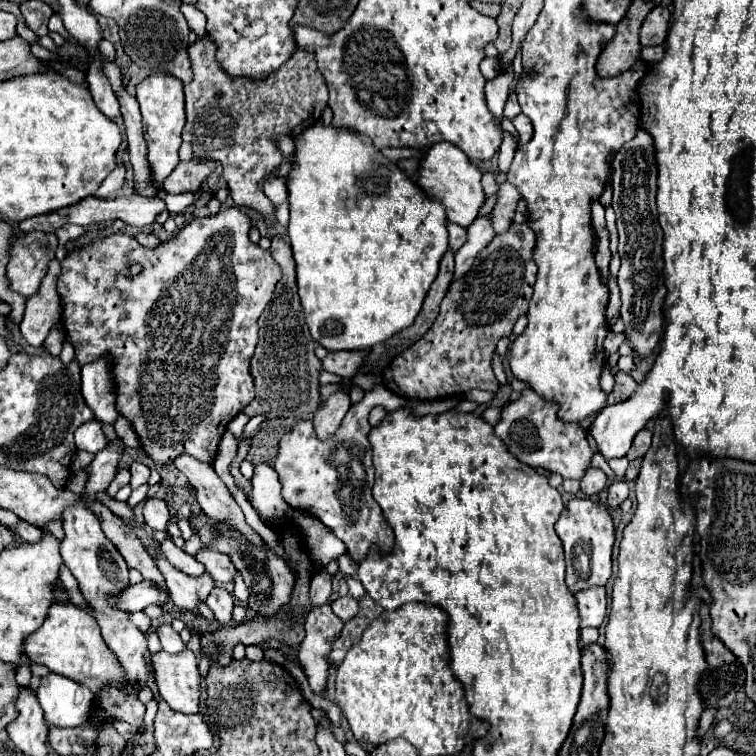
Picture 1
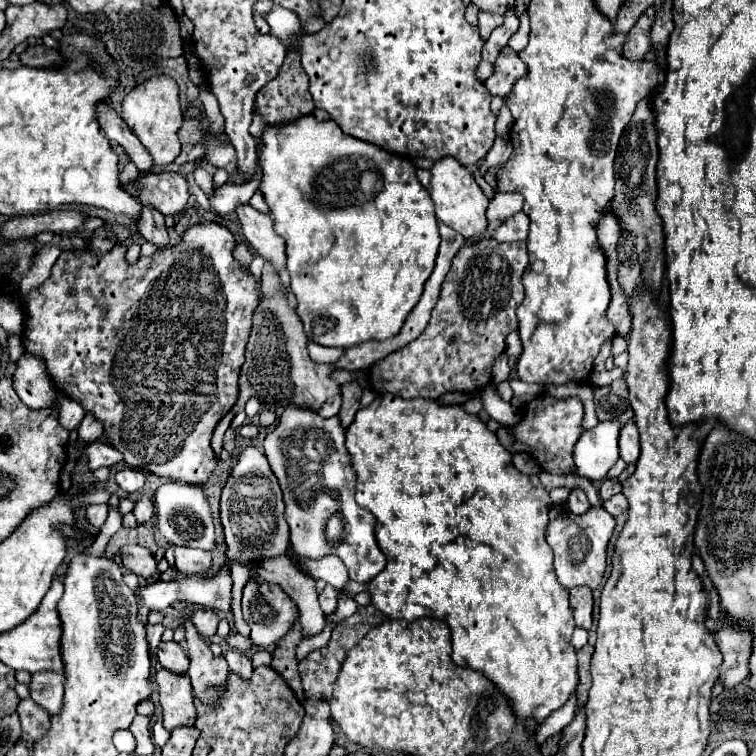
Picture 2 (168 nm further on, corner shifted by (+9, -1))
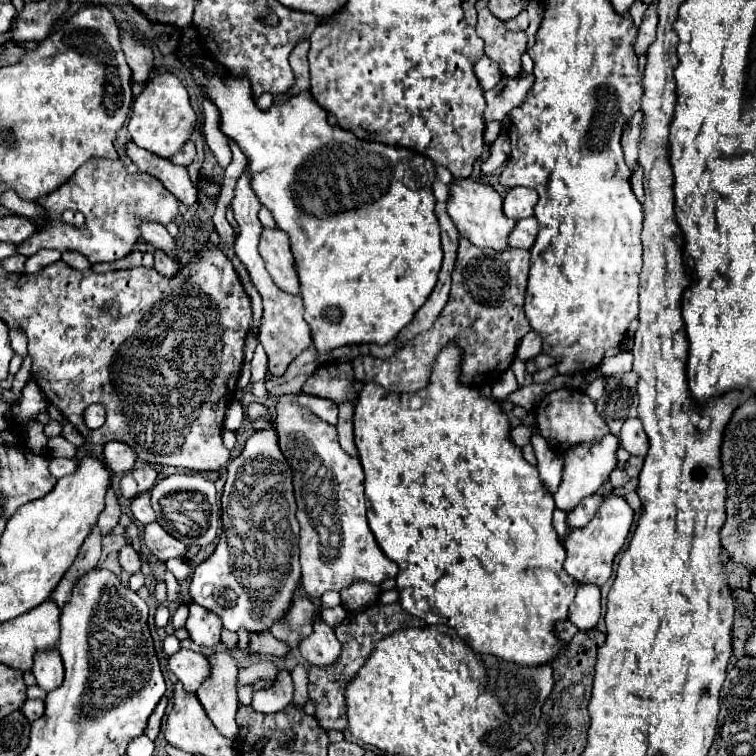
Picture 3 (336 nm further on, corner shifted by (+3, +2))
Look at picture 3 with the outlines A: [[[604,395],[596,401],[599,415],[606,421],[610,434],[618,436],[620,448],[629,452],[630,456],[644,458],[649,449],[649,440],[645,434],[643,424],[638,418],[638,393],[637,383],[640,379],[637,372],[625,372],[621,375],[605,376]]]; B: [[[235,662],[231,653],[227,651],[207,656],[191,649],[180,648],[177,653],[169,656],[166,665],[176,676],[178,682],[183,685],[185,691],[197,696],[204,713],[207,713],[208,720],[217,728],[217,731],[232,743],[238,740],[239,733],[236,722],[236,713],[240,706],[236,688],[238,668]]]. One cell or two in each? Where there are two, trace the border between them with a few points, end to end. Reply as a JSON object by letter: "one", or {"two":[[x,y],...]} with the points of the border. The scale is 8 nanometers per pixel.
{"A":{"two":[[637,418],[628,418],[620,426],[618,435]]},"B":{"two":[[208,656],[210,675],[197,689],[196,694]]}}

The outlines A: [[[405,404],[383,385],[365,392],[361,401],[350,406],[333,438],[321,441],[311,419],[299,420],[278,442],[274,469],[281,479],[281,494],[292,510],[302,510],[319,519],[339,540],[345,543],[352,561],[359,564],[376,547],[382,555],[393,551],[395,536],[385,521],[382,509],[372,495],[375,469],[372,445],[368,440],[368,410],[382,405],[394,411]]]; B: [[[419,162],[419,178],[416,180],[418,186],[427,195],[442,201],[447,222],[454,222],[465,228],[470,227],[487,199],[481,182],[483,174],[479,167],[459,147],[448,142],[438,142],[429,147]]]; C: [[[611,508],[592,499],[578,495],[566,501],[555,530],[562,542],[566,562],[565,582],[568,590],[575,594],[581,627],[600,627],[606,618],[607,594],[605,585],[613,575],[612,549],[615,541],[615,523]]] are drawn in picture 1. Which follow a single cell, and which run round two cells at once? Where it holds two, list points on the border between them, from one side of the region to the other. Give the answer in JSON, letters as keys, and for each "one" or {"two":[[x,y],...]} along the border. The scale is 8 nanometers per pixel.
{"A":"one","B":"one","C":{"two":[[603,586],[590,586],[574,593]]}}

